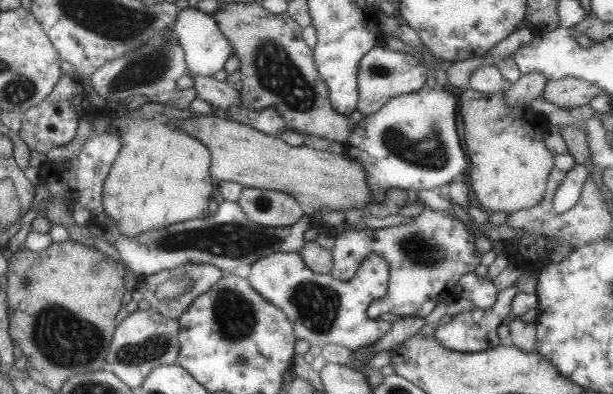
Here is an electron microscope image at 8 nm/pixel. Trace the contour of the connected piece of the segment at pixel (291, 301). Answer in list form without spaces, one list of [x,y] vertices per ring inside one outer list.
[[[278,252],[261,257],[252,264],[247,279],[251,287],[263,299],[279,307],[292,323],[298,340],[308,341],[311,346],[336,343],[353,352],[364,345],[378,341],[388,330],[380,318],[368,317],[368,306],[386,295],[390,264],[388,260],[372,252],[362,260],[356,275],[348,281],[334,279],[332,274],[319,274],[312,271],[302,260],[300,252]]]

